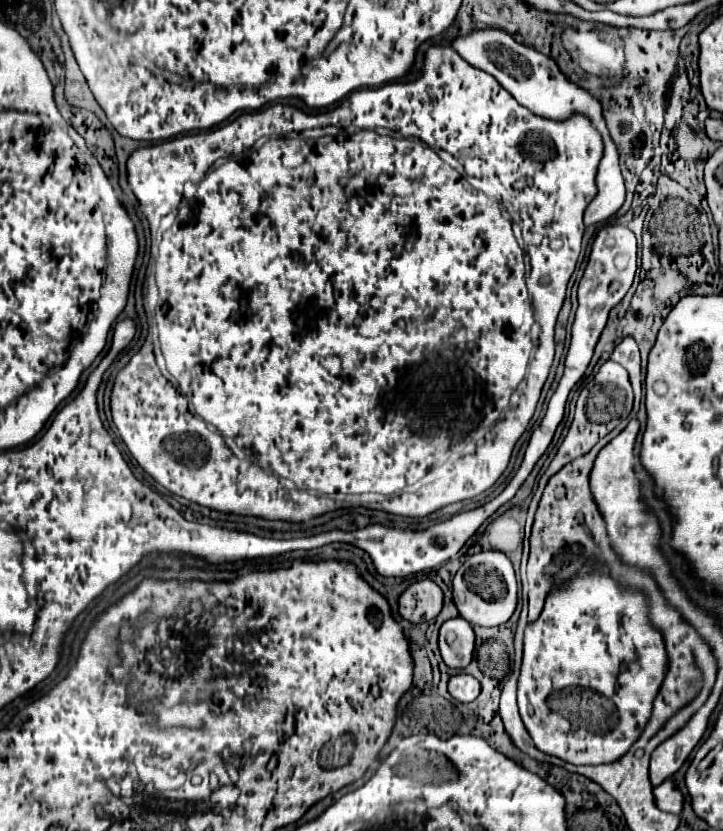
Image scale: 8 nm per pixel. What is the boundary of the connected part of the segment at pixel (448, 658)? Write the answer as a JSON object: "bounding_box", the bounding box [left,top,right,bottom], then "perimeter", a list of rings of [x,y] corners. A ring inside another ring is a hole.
{"bounding_box":[439,618,475,668],"perimeter":[[[451,618],[439,628],[441,658],[449,668],[465,668],[475,650],[475,634],[467,620]]]}

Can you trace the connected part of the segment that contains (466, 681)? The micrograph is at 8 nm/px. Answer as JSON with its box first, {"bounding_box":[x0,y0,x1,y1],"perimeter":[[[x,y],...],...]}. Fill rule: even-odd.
{"bounding_box":[449,674,481,702],"perimeter":[[[455,674],[449,680],[449,694],[459,702],[473,702],[481,692],[481,684],[469,674]]]}

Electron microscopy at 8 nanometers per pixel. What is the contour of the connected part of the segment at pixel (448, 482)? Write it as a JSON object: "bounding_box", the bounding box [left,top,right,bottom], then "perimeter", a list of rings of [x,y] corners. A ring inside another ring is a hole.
{"bounding_box":[111,46,603,522],"perimeter":[[[431,46],[425,52],[425,64],[423,64],[423,74],[417,80],[411,82],[391,82],[385,84],[381,88],[367,88],[355,90],[349,98],[347,104],[351,100],[353,110],[345,112],[345,108],[335,107],[331,112],[317,112],[317,114],[307,114],[307,112],[295,108],[295,106],[285,106],[285,104],[275,104],[271,108],[265,108],[254,113],[247,113],[239,116],[233,122],[214,129],[210,132],[197,132],[197,134],[187,134],[187,136],[179,136],[173,138],[169,142],[163,144],[155,144],[155,146],[147,146],[147,148],[137,148],[129,160],[127,160],[127,182],[129,188],[133,190],[133,194],[139,200],[139,206],[147,218],[151,230],[151,246],[150,259],[147,265],[146,278],[156,282],[157,290],[159,290],[159,302],[155,308],[155,320],[157,320],[157,328],[159,328],[159,341],[155,341],[156,336],[148,335],[145,344],[131,356],[131,362],[119,370],[113,390],[111,390],[111,414],[113,414],[113,424],[117,426],[125,446],[129,448],[129,452],[133,454],[133,458],[139,462],[139,466],[155,480],[159,482],[163,488],[167,488],[169,492],[195,502],[199,506],[205,506],[209,510],[217,510],[223,514],[237,514],[237,516],[257,516],[257,518],[265,518],[265,520],[283,520],[283,522],[305,522],[311,520],[315,516],[321,516],[327,512],[338,509],[348,509],[353,507],[364,507],[372,510],[381,510],[395,514],[395,516],[409,516],[409,518],[423,518],[433,514],[435,510],[441,510],[453,502],[461,502],[461,500],[469,500],[473,496],[479,496],[481,492],[485,492],[487,488],[491,488],[497,478],[503,474],[503,470],[507,468],[513,452],[515,442],[519,440],[519,436],[528,428],[531,416],[534,415],[541,388],[547,380],[547,375],[550,372],[551,364],[553,364],[555,356],[555,325],[557,322],[557,314],[563,306],[566,297],[567,284],[577,258],[579,258],[579,250],[581,250],[581,238],[585,232],[585,224],[583,224],[583,212],[589,206],[589,202],[597,196],[597,186],[595,186],[595,176],[597,176],[597,168],[599,162],[603,158],[603,138],[599,134],[599,130],[591,124],[591,120],[583,114],[571,114],[567,120],[549,120],[543,116],[537,116],[533,112],[529,112],[527,108],[523,108],[493,76],[489,76],[487,72],[479,72],[477,68],[473,68],[471,64],[467,64],[453,48],[449,46]],[[509,118],[517,118],[515,122],[511,122]],[[329,128],[329,134],[323,136],[307,136],[309,130],[323,130]],[[377,128],[385,128],[390,130],[390,134],[377,134]],[[335,130],[355,130],[355,134],[331,134]],[[440,151],[445,151],[450,154],[450,160],[443,162],[440,157]],[[507,212],[513,216],[515,222],[519,222],[521,232],[523,232],[523,240],[525,240],[525,250],[531,258],[531,280],[537,282],[539,292],[533,294],[532,301],[525,286],[525,269],[530,270],[530,261],[525,258],[523,264],[523,250],[519,248],[513,230],[511,230],[511,222],[507,220]],[[553,240],[561,240],[561,248],[551,248]],[[535,322],[539,322],[541,326],[541,336],[539,336],[539,352],[534,354],[536,340],[533,340],[531,328]],[[415,422],[435,422],[435,424],[421,424],[419,428],[415,428]],[[225,438],[233,438],[245,452],[245,456],[249,460],[241,460],[235,458],[235,454],[229,450],[229,446],[225,444]]]}

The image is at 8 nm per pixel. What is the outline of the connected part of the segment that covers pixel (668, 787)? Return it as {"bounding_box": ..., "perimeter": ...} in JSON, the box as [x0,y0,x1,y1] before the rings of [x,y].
{"bounding_box":[655,780,683,814],"perimeter":[[[667,780],[655,788],[655,802],[659,810],[669,814],[681,814],[683,810],[683,794],[677,790],[673,780]]]}

